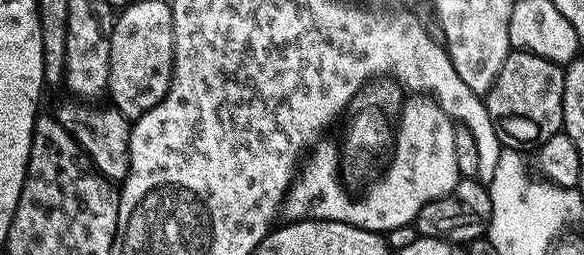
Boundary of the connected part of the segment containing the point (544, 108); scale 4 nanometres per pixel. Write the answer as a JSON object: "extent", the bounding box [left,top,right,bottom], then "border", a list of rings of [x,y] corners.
{"extent":[486,51,564,145],"border":[[[519,51],[509,52],[508,58],[502,63],[502,71],[498,71],[498,79],[492,84],[492,90],[486,95],[486,104],[488,106],[488,114],[490,119],[496,122],[496,128],[505,138],[508,137],[512,141],[521,141],[522,144],[528,145],[531,141],[541,143],[550,139],[555,133],[561,132],[564,128],[564,120],[562,119],[562,95],[564,94],[564,69],[555,65],[553,61],[542,59],[533,53],[521,53]]]}

